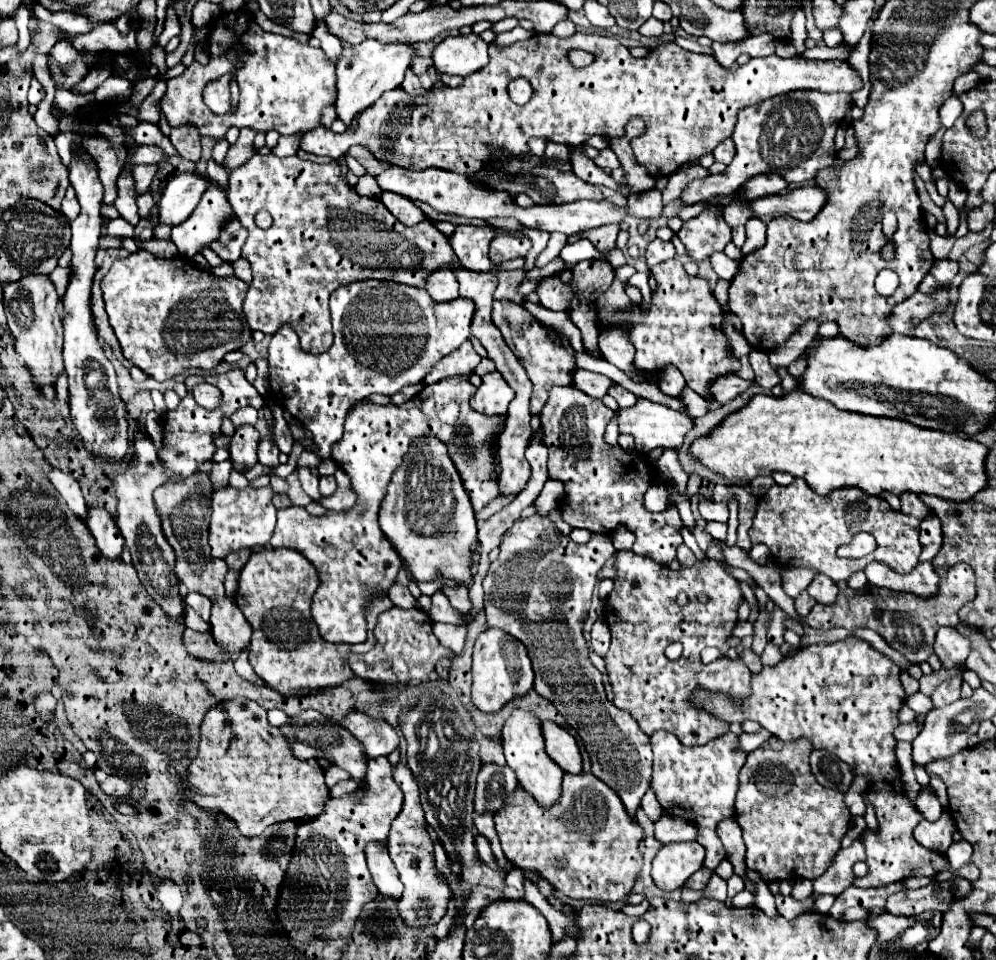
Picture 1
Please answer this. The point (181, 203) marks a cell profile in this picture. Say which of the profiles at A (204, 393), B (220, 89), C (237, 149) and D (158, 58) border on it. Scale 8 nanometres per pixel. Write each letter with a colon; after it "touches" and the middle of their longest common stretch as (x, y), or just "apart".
A: apart
B: apart
C: apart
D: apart

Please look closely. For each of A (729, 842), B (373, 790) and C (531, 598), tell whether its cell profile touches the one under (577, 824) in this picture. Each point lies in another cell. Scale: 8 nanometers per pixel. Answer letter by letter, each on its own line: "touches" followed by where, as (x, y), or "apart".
A: apart
B: apart
C: touches (614, 791)

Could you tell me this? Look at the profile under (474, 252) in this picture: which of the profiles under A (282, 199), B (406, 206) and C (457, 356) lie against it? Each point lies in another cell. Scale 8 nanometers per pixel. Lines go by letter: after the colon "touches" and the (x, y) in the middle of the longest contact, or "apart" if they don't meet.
A: touches (452, 249)
B: apart
C: apart

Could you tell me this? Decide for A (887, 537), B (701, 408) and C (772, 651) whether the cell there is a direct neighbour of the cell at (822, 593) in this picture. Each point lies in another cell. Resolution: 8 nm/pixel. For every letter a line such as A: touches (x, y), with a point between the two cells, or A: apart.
A: touches (828, 577)
B: apart
C: apart

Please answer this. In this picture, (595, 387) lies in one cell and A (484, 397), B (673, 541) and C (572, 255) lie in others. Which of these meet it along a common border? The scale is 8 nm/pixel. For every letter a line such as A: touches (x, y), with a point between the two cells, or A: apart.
A: apart
B: touches (585, 393)
C: apart

